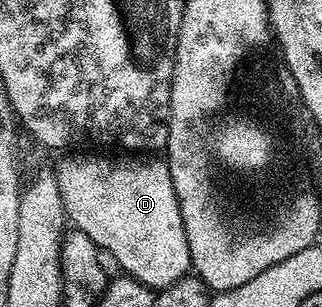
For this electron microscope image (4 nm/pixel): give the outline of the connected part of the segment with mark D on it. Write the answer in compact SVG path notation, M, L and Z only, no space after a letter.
M71 156L57 167L59 189L63 199L66 219L89 238L104 253L107 252L120 264L126 275L140 280L146 288L162 290L192 271L189 242L185 238L185 226L181 222L181 210L177 194L173 190L173 178L163 158L127 158L114 160L111 156Z

